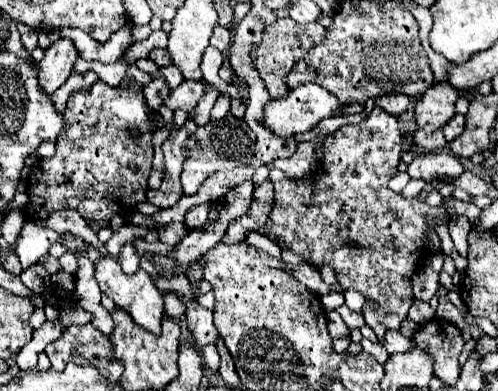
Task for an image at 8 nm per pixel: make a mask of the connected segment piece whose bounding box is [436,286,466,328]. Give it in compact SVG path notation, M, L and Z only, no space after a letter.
M440 286L440 304L438 304L436 316L438 316L438 318L448 320L450 324L456 324L458 328L464 328L464 326L466 326L464 316L460 314L460 310L458 310L454 304L450 304L450 302L448 302L448 296L446 296L446 294L448 294L448 292Z

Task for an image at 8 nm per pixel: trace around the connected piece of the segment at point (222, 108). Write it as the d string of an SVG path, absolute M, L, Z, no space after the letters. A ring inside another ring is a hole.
M220 94L220 98L216 100L214 108L212 108L212 122L220 122L230 110L230 96L228 94Z

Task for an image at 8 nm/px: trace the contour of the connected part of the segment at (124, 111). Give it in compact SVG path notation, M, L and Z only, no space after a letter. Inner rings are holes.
M98 80L90 90L76 92L68 98L64 118L68 128L60 134L56 142L56 154L48 160L36 162L32 176L28 178L28 196L30 202L24 208L24 214L30 218L46 218L52 210L72 208L92 224L92 228L102 228L110 224L114 214L128 216L138 202L146 202L146 186L150 174L150 156L152 156L152 138L156 132L154 112L148 108L148 102L142 92L142 84L130 82L128 88L110 86ZM130 162L136 162L136 170L130 168Z

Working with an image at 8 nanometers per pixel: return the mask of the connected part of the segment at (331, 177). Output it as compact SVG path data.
M374 106L366 122L348 124L324 136L322 154L322 168L310 178L292 180L282 170L270 170L276 198L268 224L258 232L280 244L284 252L290 250L316 268L330 266L336 274L336 282L342 288L358 290L366 298L362 316L366 324L376 332L378 340L384 342L384 332L400 328L400 322L408 316L408 310L414 302L412 276L428 254L428 234L436 232L440 224L446 224L454 216L466 216L470 222L476 222L482 210L474 204L460 202L454 196L444 198L440 206L428 206L418 198L404 198L402 194L392 192L388 188L388 182L392 176L398 174L398 164L402 156L402 132L398 118L378 106Z

